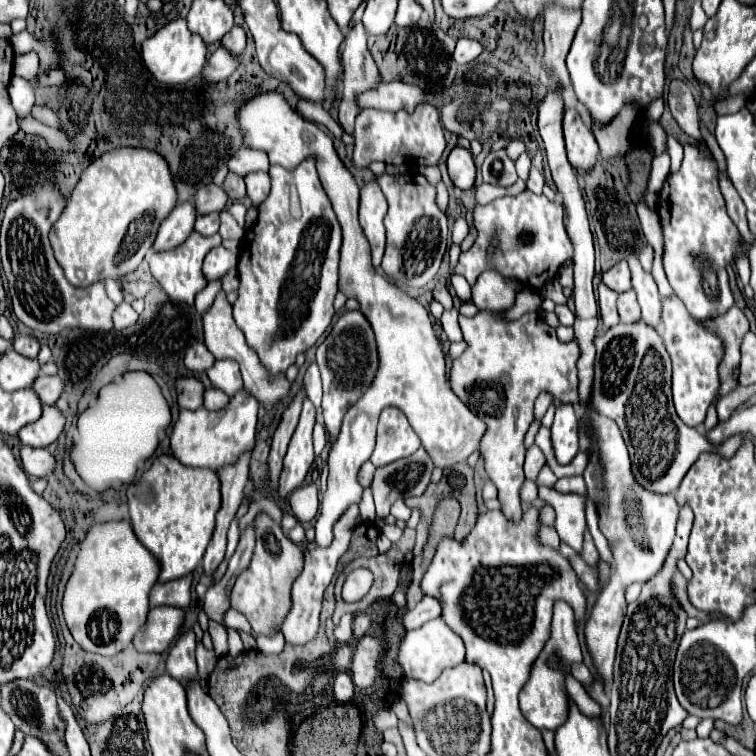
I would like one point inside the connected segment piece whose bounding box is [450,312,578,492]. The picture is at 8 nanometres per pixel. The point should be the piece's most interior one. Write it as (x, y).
(519, 359)

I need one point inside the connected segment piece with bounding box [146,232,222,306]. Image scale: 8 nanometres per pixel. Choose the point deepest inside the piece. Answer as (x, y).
(179, 271)

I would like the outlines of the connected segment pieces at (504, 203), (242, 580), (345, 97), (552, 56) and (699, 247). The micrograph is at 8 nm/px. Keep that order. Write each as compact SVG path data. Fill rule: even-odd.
M530 190L518 196L502 196L486 206L474 208L474 224L478 236L468 252L460 254L456 274L462 274L470 284L476 282L478 274L484 270L498 270L504 276L514 276L526 286L540 290L548 280L556 278L556 272L566 260L572 260L572 242L562 222L562 202L550 202L546 196L536 196ZM498 234L500 244L492 258L486 250L492 238Z
M260 512L256 518L254 558L234 584L234 590L230 596L232 608L246 614L256 634L264 634L264 636L278 634L282 630L284 616L292 604L290 600L292 580L300 576L302 568L304 568L304 552L296 544L292 544L264 512Z
M356 24L344 40L344 72L342 72L342 102L338 106L338 122L346 134L352 134L354 120L360 114L358 96L376 88L382 78L376 62L366 46L366 32L362 24Z
M548 4L548 8L544 8L544 68L556 74L558 84L564 90L570 86L570 76L564 58L570 50L578 26L578 8L560 8L560 4Z
M686 144L682 168L676 174L668 174L658 198L658 214L666 242L666 276L688 312L704 320L722 316L734 306L726 264L734 262L738 228L726 214L716 166L716 160L704 154L696 144Z

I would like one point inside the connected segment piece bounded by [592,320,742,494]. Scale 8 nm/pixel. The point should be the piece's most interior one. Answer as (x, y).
(632, 366)

